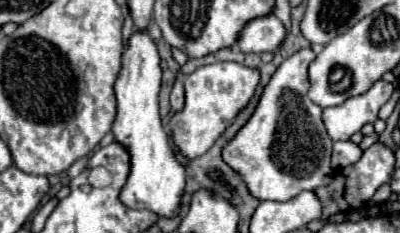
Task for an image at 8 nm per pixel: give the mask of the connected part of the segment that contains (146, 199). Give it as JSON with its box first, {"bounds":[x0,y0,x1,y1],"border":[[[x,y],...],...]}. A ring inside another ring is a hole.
{"bounds":[113,31,185,217],"border":[[[137,31],[129,39],[129,47],[123,53],[123,69],[115,83],[117,93],[117,117],[113,123],[113,141],[121,143],[129,151],[129,177],[119,193],[119,201],[129,209],[149,209],[161,217],[173,217],[179,211],[179,201],[185,189],[185,167],[175,159],[173,147],[169,145],[167,131],[161,125],[159,117],[159,87],[161,87],[161,57],[157,53],[157,45],[151,41],[147,31]]]}

